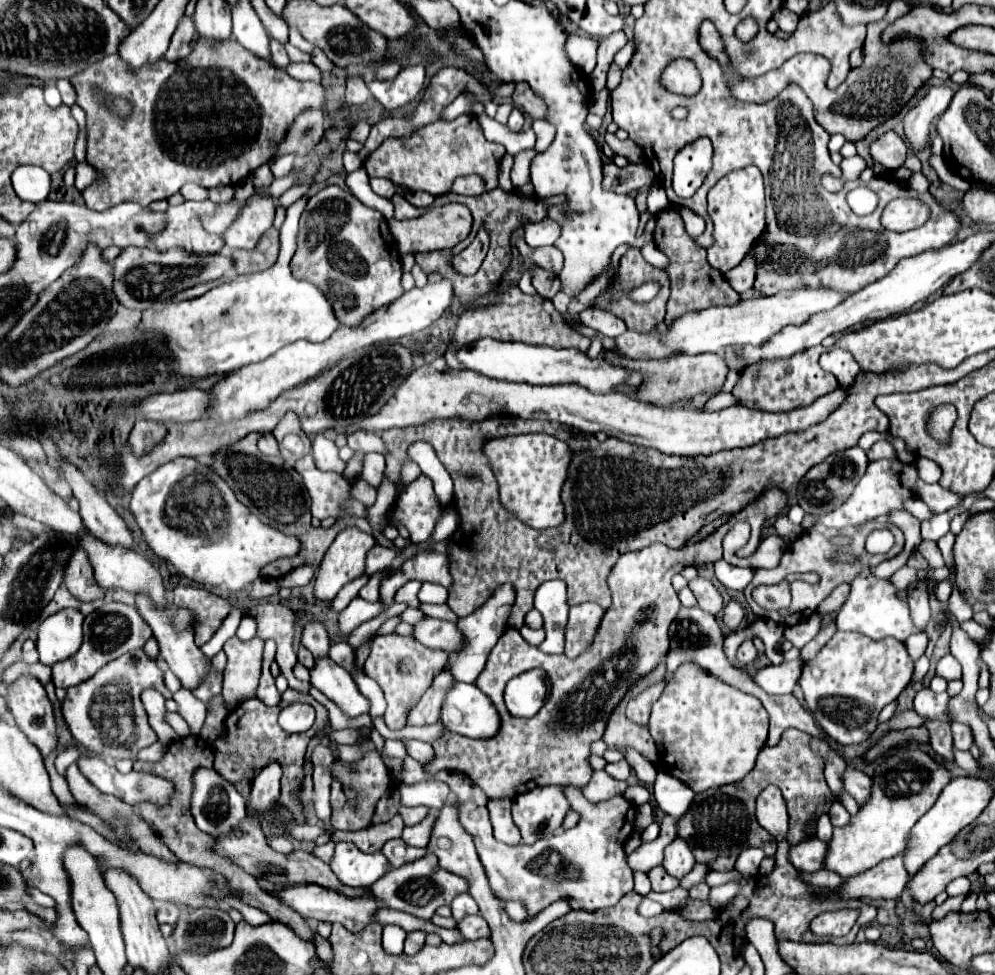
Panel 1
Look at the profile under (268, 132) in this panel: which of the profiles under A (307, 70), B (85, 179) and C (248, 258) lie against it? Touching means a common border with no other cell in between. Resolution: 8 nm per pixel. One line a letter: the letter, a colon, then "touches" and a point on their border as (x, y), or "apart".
A: touches (299, 79)
B: touches (96, 173)
C: apart

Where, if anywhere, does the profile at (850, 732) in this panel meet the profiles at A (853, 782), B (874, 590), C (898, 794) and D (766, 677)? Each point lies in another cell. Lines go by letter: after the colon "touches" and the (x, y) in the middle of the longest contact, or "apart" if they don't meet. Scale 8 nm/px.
A: apart
B: touches (870, 636)
C: apart
D: touches (800, 673)

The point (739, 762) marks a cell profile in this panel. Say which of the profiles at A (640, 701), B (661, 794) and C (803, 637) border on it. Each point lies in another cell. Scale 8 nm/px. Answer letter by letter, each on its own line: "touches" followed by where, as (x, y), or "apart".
A: touches (657, 700)
B: touches (678, 779)
C: apart

